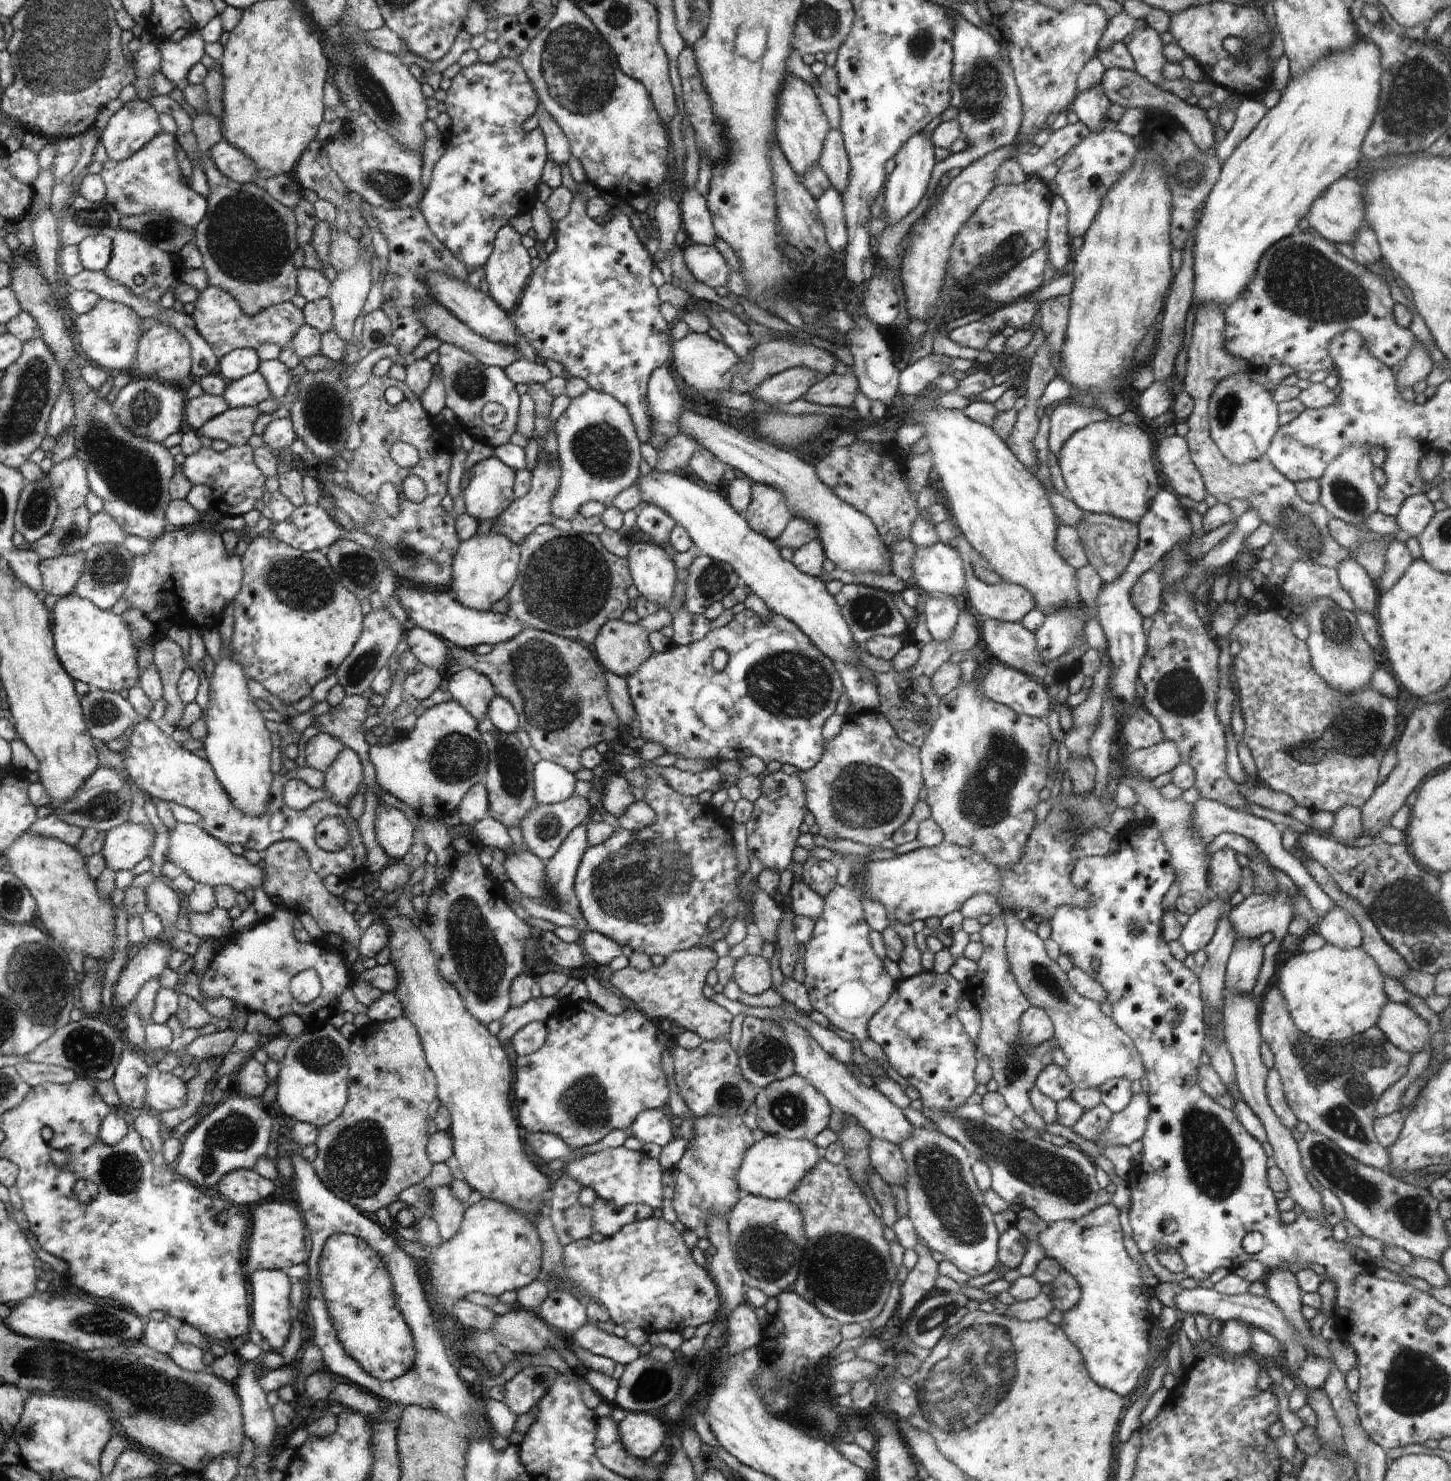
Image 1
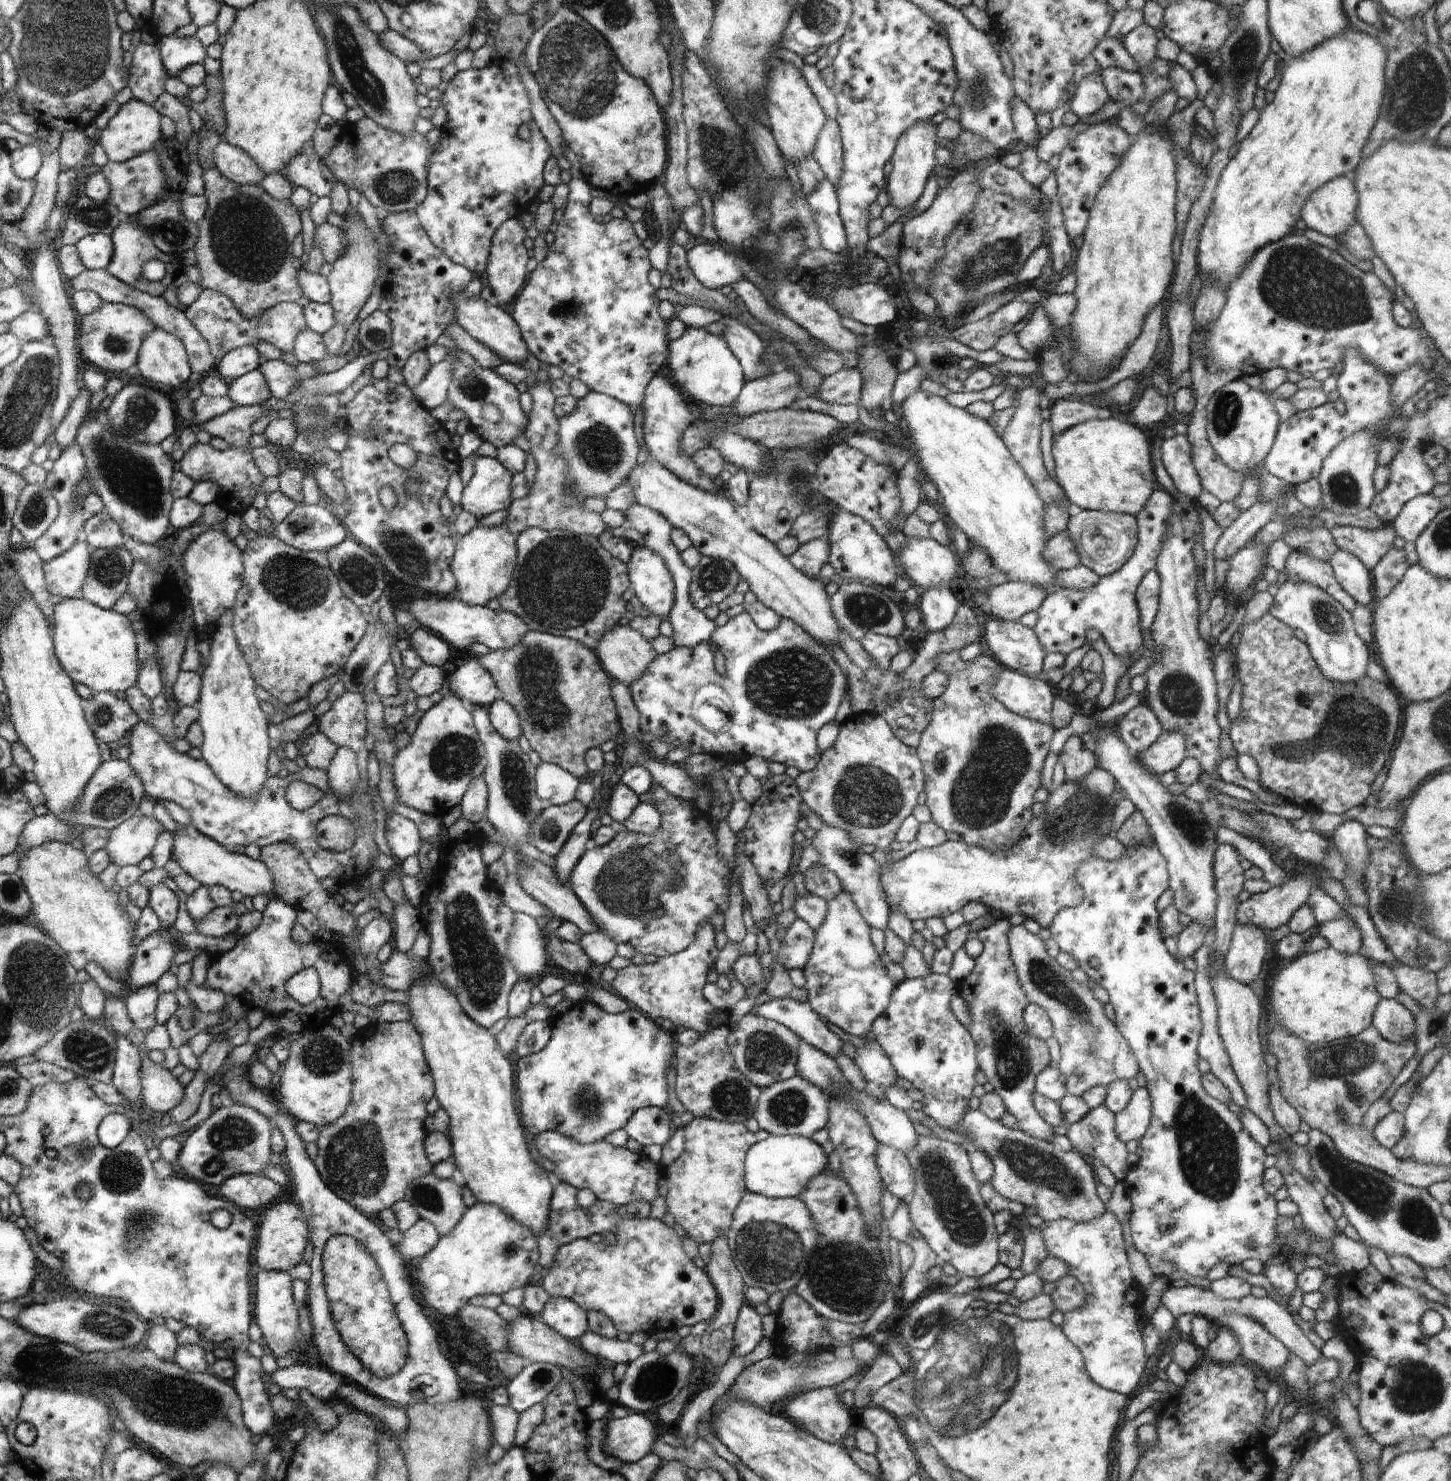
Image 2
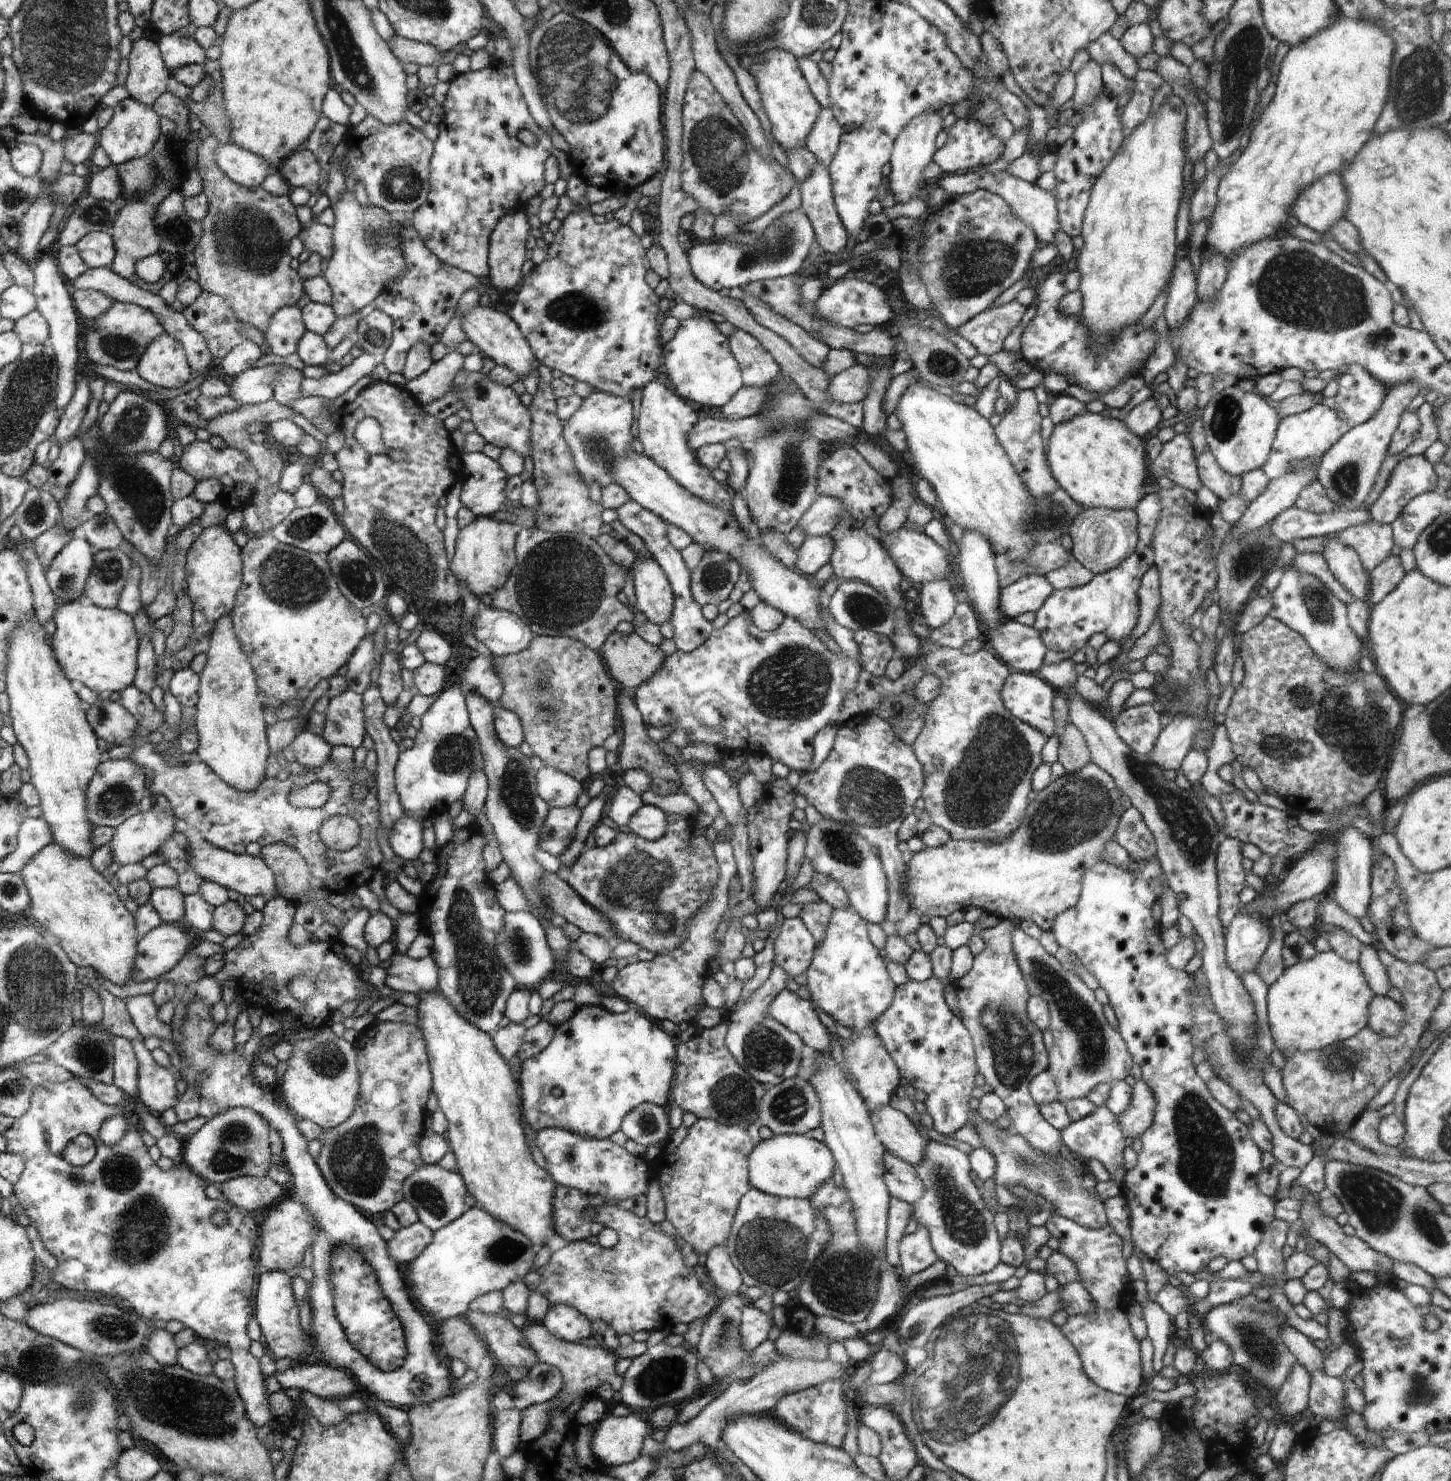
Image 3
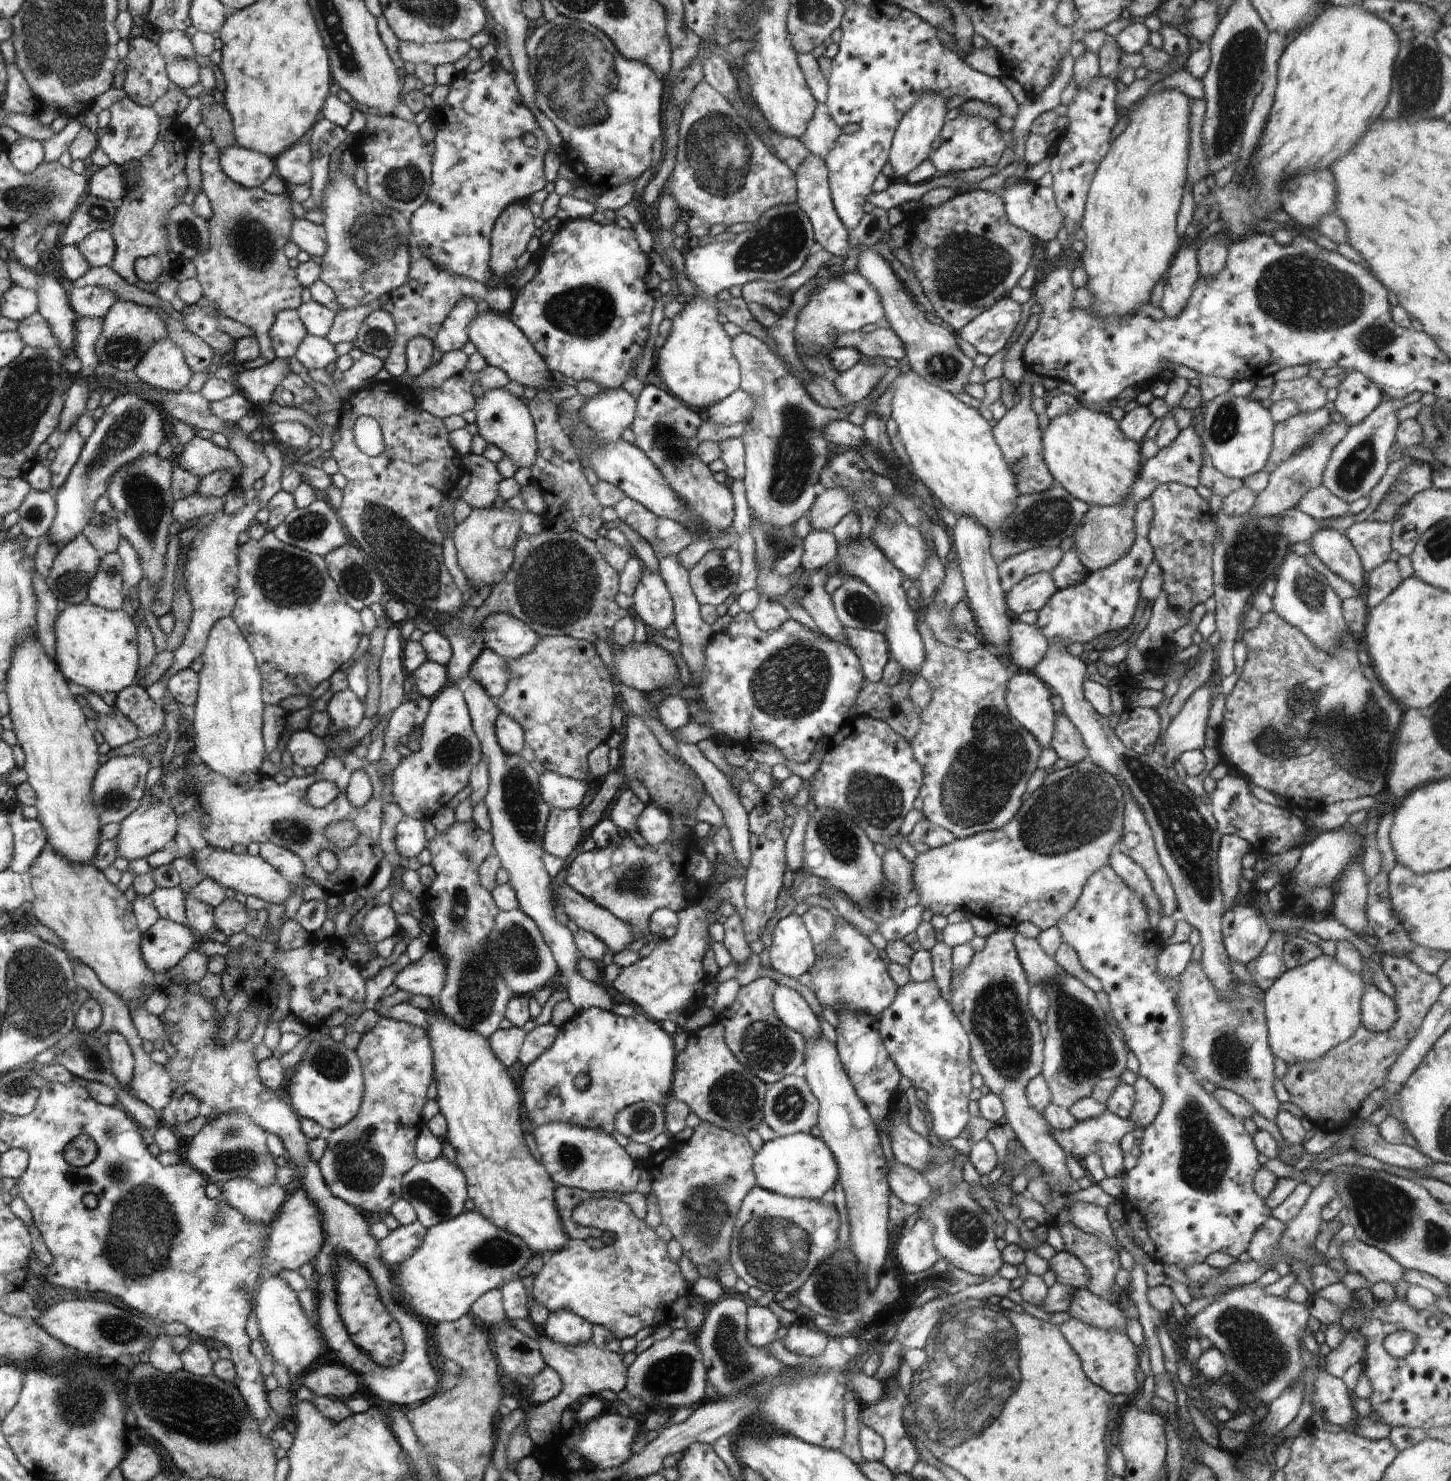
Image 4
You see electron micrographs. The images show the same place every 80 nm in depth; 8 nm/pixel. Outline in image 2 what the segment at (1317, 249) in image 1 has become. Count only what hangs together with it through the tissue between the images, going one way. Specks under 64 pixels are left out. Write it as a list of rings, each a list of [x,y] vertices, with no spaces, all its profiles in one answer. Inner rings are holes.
[[[1292,232],[1282,237],[1280,240],[1263,246],[1253,257],[1252,260],[1243,268],[1241,275],[1229,286],[1225,294],[1225,303],[1219,314],[1218,320],[1208,329],[1200,333],[1194,332],[1191,336],[1192,355],[1200,355],[1209,360],[1209,363],[1216,367],[1222,367],[1224,370],[1240,371],[1241,374],[1260,374],[1274,367],[1285,368],[1287,371],[1298,371],[1304,375],[1311,375],[1319,370],[1329,370],[1331,372],[1338,370],[1338,362],[1344,351],[1354,347],[1369,363],[1378,367],[1388,376],[1394,377],[1406,370],[1411,364],[1420,363],[1432,371],[1432,358],[1428,344],[1425,338],[1420,336],[1418,330],[1412,327],[1401,327],[1396,324],[1392,311],[1395,301],[1388,287],[1382,283],[1380,278],[1372,271],[1362,271],[1352,265],[1338,252],[1328,249],[1310,241],[1304,234]]]

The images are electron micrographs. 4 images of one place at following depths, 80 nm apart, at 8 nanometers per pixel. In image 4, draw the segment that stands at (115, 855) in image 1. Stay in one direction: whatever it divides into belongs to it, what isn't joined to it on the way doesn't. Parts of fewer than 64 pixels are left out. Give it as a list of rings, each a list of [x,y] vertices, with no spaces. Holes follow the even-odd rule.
[[[167,799],[154,801],[145,807],[140,806],[134,810],[122,823],[120,823],[120,830],[116,839],[116,846],[118,846],[118,857],[123,857],[129,862],[140,858],[147,858],[150,854],[154,854],[156,850],[162,851],[164,846],[174,838],[177,832],[177,825],[179,816],[175,812]]]

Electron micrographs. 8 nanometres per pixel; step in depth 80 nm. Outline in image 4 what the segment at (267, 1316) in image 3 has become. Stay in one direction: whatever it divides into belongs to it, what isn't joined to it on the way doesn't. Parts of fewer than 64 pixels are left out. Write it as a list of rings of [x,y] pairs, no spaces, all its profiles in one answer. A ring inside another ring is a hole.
[[[266,1275],[256,1300],[256,1316],[260,1336],[266,1342],[266,1351],[270,1352],[273,1361],[288,1368],[290,1378],[294,1378],[295,1374],[300,1374],[306,1368],[310,1368],[310,1364],[316,1360],[318,1352],[322,1350],[320,1334],[310,1324],[304,1310],[298,1306],[298,1298],[284,1278],[280,1278],[279,1275]]]

